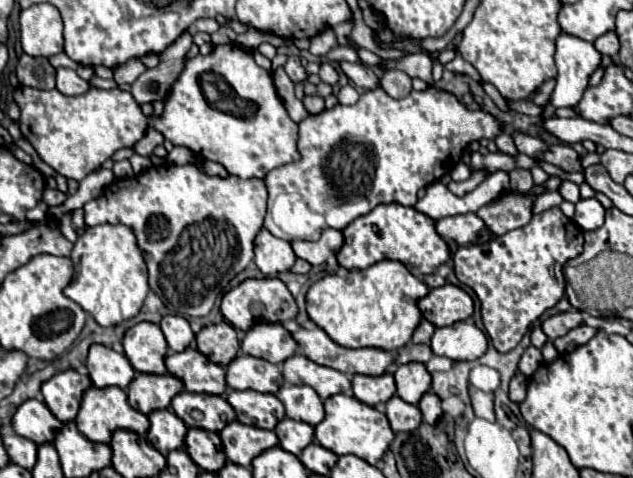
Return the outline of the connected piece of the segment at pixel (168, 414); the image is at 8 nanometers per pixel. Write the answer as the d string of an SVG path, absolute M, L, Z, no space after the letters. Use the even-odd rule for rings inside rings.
M170 409L152 411L148 419L150 419L150 429L148 429L146 439L154 449L158 449L162 455L174 449L184 449L188 427L182 419L176 417L174 411Z

